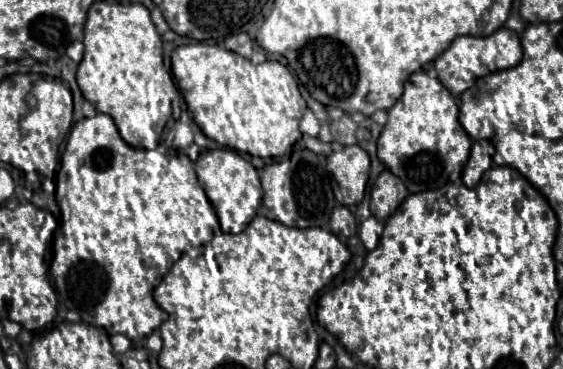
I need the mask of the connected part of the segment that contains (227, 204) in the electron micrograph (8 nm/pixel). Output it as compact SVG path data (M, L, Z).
M218 148L206 150L198 156L196 174L200 186L208 194L208 200L212 202L212 208L216 210L222 232L240 234L252 222L262 202L262 186L256 168L248 160L244 160L236 150Z

